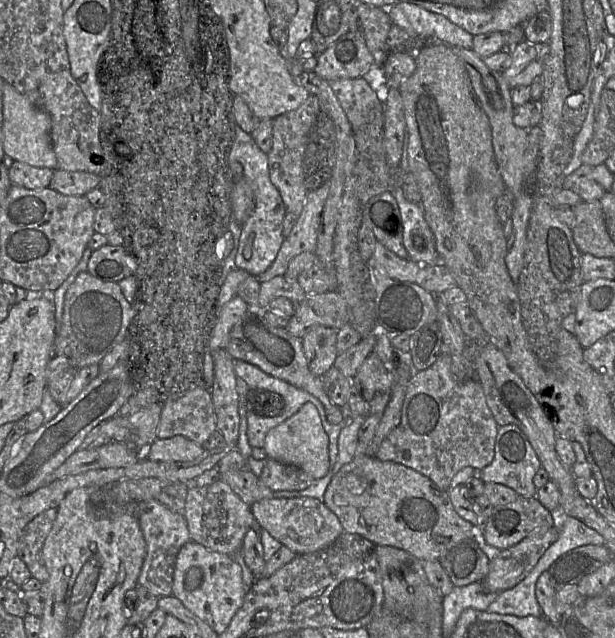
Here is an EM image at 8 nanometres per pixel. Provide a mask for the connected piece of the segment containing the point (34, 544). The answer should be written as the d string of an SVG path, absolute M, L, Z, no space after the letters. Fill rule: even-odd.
M49 508L33 518L23 529L18 543L17 556L26 564L31 577L40 582L49 578L42 548L57 516L57 508Z

